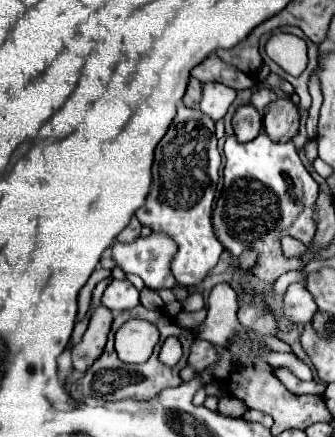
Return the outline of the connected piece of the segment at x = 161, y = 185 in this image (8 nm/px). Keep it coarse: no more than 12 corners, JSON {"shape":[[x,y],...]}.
{"shape":[[179,104],[135,214],[179,244],[187,288],[215,268],[215,122]]}

